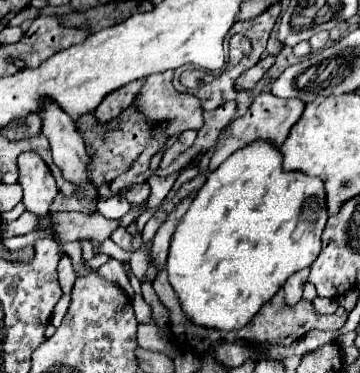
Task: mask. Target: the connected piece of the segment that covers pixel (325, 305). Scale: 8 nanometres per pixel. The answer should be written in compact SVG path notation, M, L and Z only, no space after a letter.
M316 297L313 300L314 308L318 314L334 314L340 307L337 299Z

